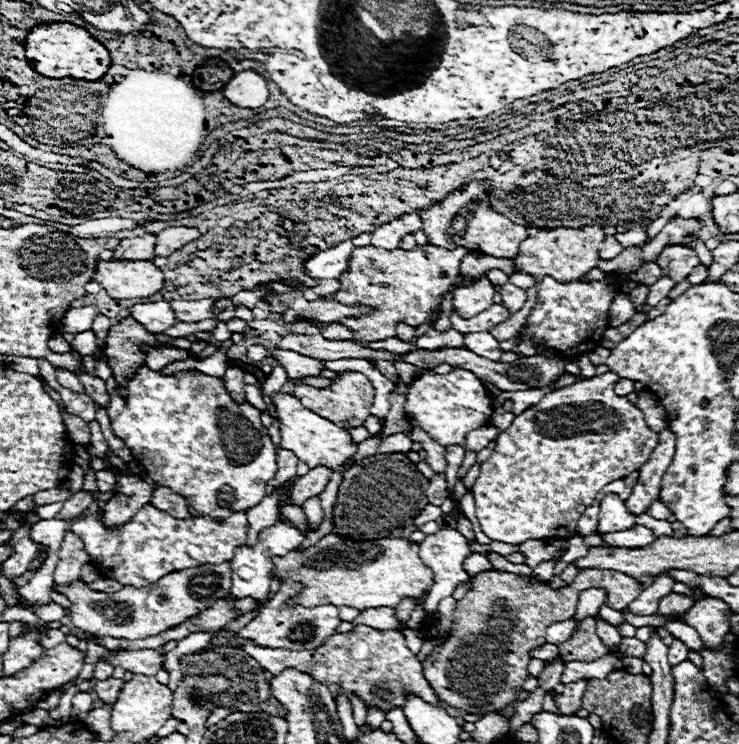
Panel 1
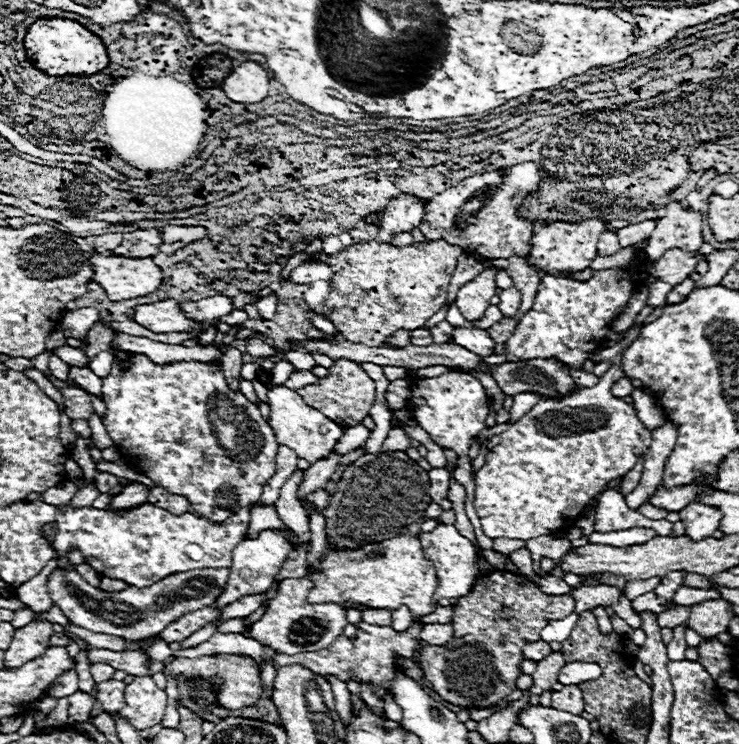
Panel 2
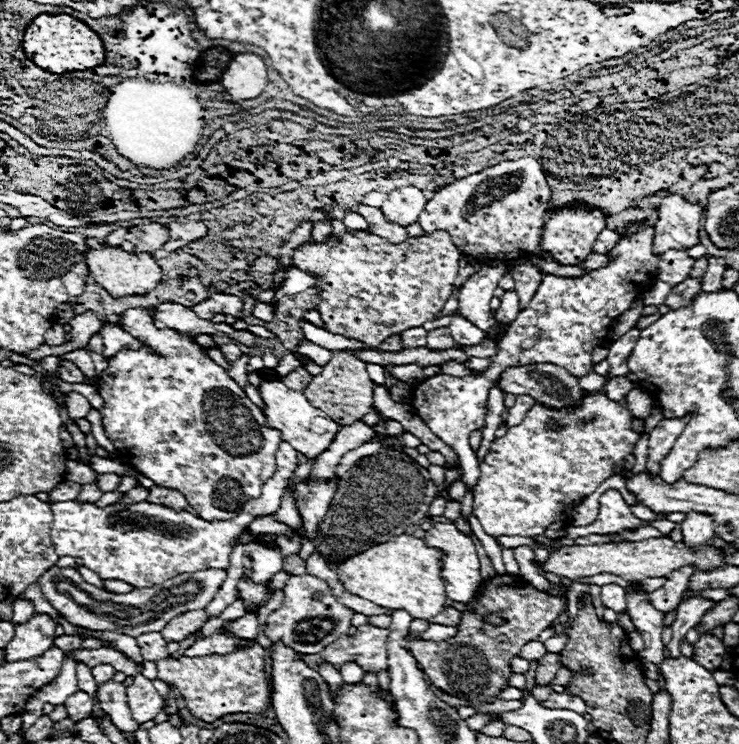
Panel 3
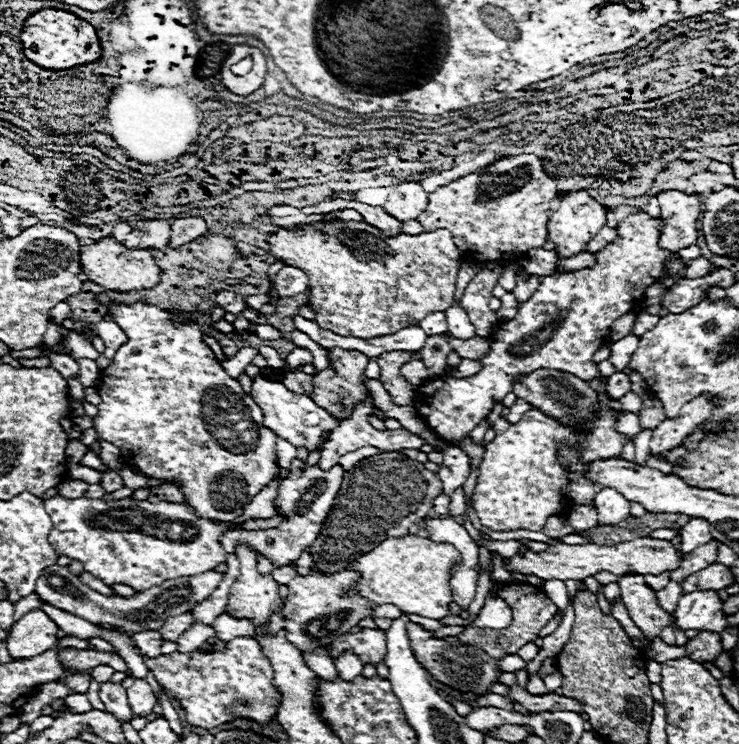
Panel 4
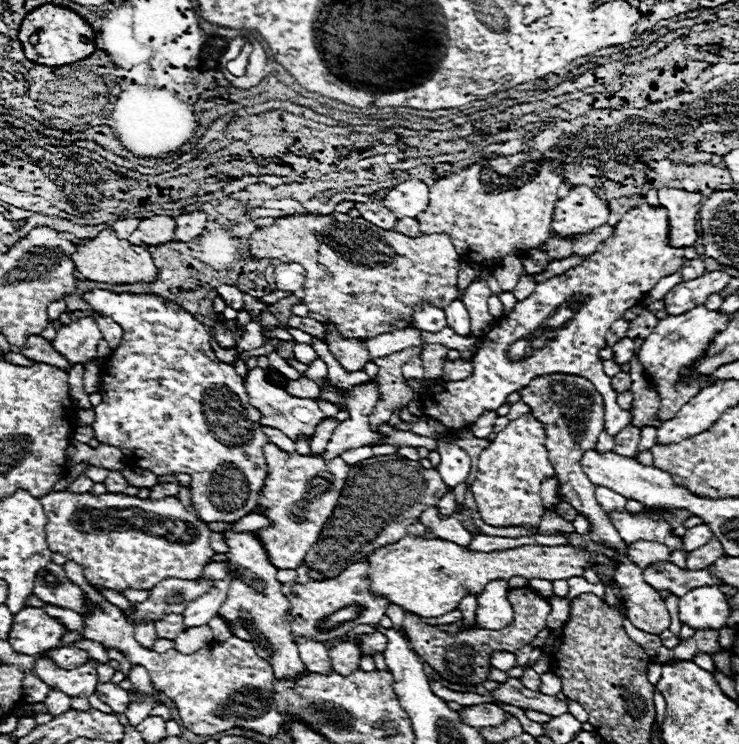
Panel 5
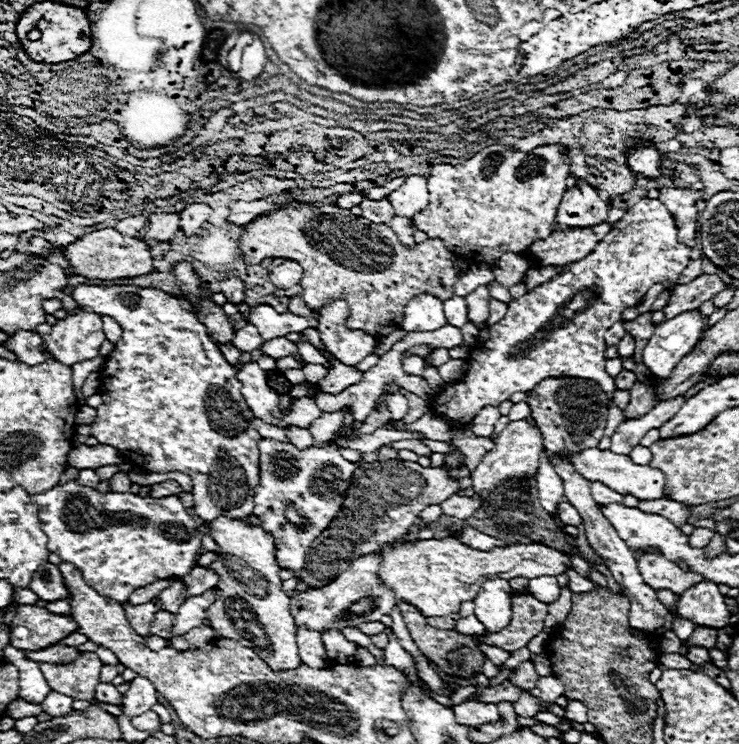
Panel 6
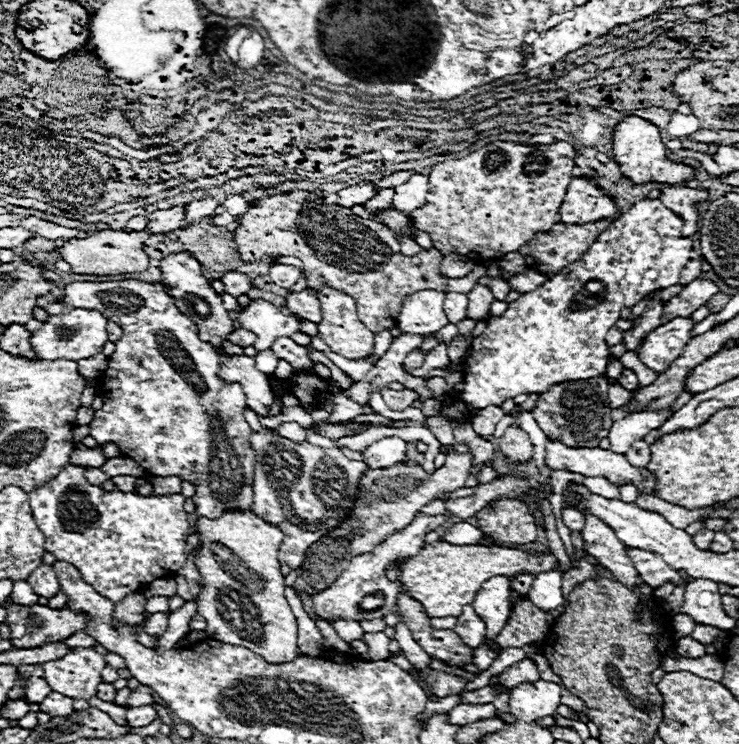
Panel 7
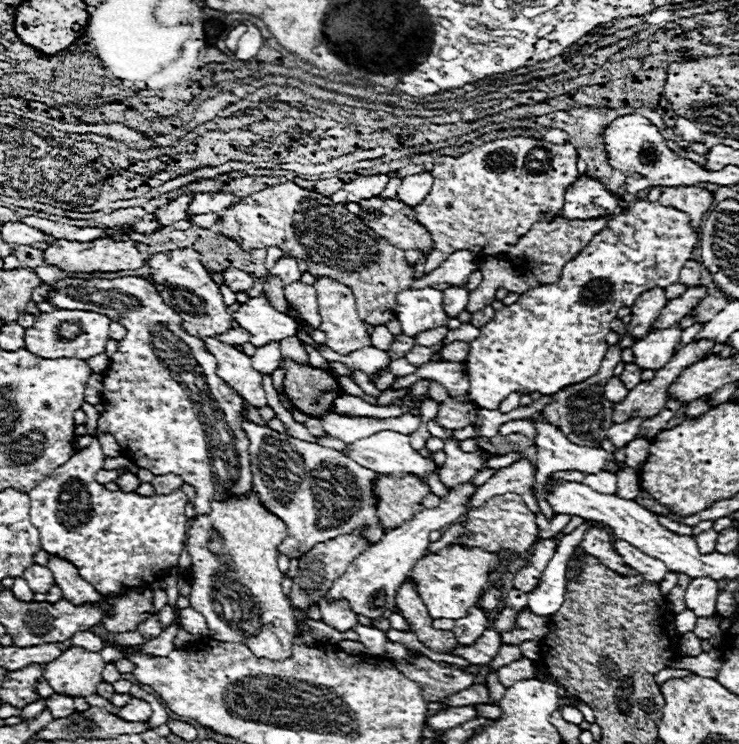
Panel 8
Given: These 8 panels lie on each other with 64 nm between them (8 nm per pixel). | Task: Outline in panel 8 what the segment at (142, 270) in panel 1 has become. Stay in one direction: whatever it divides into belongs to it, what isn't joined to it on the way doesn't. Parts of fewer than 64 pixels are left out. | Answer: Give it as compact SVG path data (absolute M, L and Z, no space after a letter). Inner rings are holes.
M98 238L94 242L68 242L52 240L44 250L44 262L58 266L66 272L118 272L118 270L136 270L146 264L144 256L134 248L134 240L110 240Z

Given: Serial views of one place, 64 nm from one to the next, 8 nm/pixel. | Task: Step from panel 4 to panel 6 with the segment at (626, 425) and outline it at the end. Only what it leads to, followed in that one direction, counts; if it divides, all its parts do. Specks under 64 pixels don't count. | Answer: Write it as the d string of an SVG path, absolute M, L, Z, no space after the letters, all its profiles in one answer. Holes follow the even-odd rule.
M642 198L624 214L624 218L612 224L612 230L604 236L604 240L600 240L594 246L592 254L588 254L580 262L566 266L558 276L536 286L522 298L512 300L508 304L506 316L478 334L476 342L472 344L470 356L466 358L468 370L464 380L444 386L444 390L430 400L434 414L444 418L450 426L458 426L458 422L468 424L484 406L498 406L504 400L510 400L514 392L530 392L536 384L540 384L546 378L566 376L594 380L604 388L608 398L612 398L616 386L614 378L606 374L604 366L606 330L620 320L624 308L636 306L654 284L676 284L678 276L690 262L690 250L690 246L678 242L678 228L668 208L658 200ZM610 402L610 404L608 404L608 426L606 426L606 436L610 436L612 430L616 430L616 426L618 426L624 418L626 418L626 416L622 414L622 410L620 410L620 408L614 408L612 402Z

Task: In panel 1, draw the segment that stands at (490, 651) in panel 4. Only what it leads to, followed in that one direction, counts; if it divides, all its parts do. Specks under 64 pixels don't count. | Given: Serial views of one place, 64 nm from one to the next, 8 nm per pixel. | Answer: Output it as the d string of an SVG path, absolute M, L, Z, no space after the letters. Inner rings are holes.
M498 570L476 574L472 578L470 592L466 592L466 596L456 602L456 628L460 628L460 632L470 632L470 634L464 634L460 638L450 636L446 644L436 646L422 662L424 676L428 678L430 686L436 690L438 698L444 700L448 706L460 708L468 714L500 712L508 704L514 704L516 694L522 690L522 684L528 678L526 668L530 662L530 650L546 642L544 636L550 622L562 622L574 616L578 594L586 588L604 588L608 592L606 606L618 612L624 610L632 602L632 598L640 594L636 580L628 578L626 574L616 574L614 570L582 570L578 572L576 580L562 590L550 590L544 582L536 580L534 576L516 576Z

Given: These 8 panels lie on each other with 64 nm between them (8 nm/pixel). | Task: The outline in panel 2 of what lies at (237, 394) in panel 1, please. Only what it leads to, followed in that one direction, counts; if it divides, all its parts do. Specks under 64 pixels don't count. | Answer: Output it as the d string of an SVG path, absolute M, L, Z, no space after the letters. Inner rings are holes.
M228 346L224 350L222 370L224 370L224 378L228 378L228 382L232 382L232 386L238 388L238 376L240 376L240 370L242 370L242 352L238 348Z

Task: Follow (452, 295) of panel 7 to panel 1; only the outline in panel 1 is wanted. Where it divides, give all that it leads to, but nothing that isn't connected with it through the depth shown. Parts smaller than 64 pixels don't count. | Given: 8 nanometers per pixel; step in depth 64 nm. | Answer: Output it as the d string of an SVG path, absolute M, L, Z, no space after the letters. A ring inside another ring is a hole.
M490 332L464 334L464 346L468 350L472 350L474 354L480 354L482 358L488 358L488 360L500 360L500 356L502 356L498 342L494 340L494 336Z

